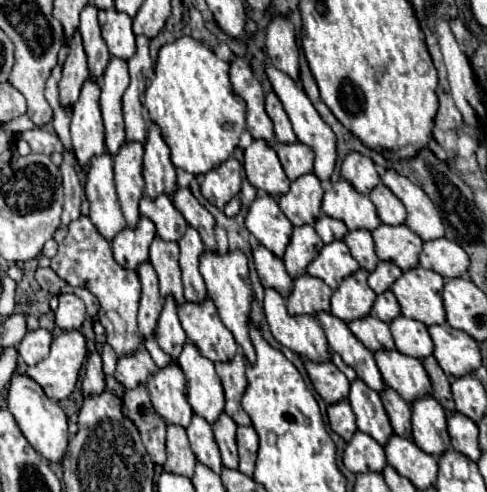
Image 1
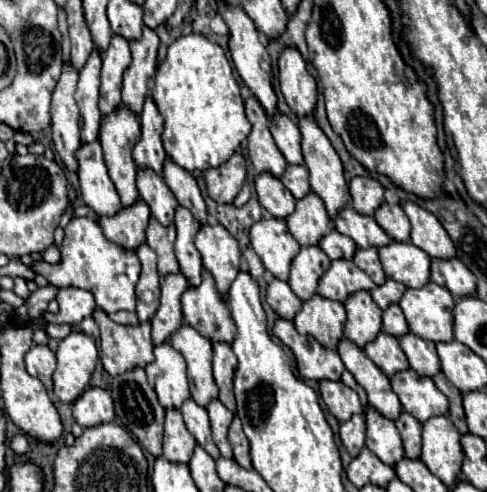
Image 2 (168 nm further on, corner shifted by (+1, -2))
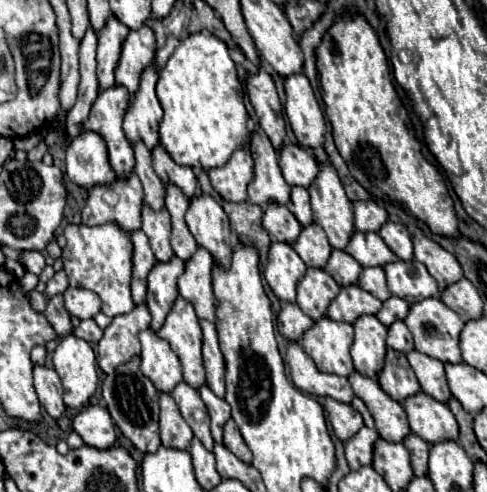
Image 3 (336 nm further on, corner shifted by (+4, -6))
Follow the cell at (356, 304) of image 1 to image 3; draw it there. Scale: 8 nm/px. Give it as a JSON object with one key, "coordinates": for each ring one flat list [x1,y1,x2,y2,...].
{"coordinates":[[360,316,356,322,354,322,354,346,352,346,352,360,354,360,354,366,356,370,362,374,362,376,368,376,372,380,378,380,382,368,384,368,384,358,386,358,386,332,388,328,384,324,380,324,376,320,376,316]]}

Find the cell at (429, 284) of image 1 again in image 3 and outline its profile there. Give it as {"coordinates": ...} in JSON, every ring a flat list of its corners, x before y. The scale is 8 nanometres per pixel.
{"coordinates":[[426,298,426,300,410,306,410,312,404,322,414,336,414,346,418,352,422,352,430,358,436,358,444,364,446,362,450,362,450,364,462,362,458,340,460,340,460,332,464,328,464,320,456,312,452,312,440,298]]}

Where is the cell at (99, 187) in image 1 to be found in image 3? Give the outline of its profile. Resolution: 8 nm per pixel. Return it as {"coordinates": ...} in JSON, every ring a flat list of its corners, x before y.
{"coordinates":[[84,130,80,136,72,138,66,150,66,174,84,188,108,184,116,178,116,172,108,162,106,142,100,134]]}

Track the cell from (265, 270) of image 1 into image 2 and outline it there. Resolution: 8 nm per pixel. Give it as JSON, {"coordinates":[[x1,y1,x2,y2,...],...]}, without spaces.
{"coordinates":[[279,278,269,280,267,302,277,312,277,316,287,318,287,320,293,320,293,316,301,308,301,300,295,296,295,292,289,288,289,284]]}

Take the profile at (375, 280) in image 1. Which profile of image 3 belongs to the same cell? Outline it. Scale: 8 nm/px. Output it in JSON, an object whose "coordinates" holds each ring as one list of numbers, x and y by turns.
{"coordinates":[[392,296,382,304,382,310,376,314,376,318,384,326,390,326,392,320,404,320,404,316,408,314,408,308,410,308,410,304,406,300,402,300,398,296]]}

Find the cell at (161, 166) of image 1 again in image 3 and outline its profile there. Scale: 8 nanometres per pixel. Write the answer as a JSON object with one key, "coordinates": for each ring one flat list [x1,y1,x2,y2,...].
{"coordinates":[[152,62,140,76,140,88,132,94,130,106,124,116,124,134,134,144,144,140,144,144,152,150,158,140,158,126,162,120,162,108,156,98,154,86,158,80,158,68]]}

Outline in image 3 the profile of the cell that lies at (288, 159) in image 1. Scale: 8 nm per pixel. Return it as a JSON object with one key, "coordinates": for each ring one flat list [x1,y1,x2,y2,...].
{"coordinates":[[294,186,292,188,290,212,296,216,296,220,300,222,302,228,306,228,308,224,314,222,312,208,310,208,310,196,308,196,308,190,306,188,300,188,300,186]]}

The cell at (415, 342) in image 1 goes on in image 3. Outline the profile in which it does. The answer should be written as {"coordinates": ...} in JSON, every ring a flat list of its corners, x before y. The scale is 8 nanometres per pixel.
{"coordinates":[[412,350,408,354,408,362,422,386,422,390,432,396,434,400,446,404,452,398,452,392,448,388,446,382,446,372,444,372,444,364,436,358,430,358,426,354,420,354,416,350]]}

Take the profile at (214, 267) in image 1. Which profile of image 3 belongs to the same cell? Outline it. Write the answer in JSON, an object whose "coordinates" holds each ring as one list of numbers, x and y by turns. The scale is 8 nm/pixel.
{"coordinates":[[208,194,194,196,186,212,186,224,196,242,206,248,214,260,228,268,230,264,230,224,220,202]]}

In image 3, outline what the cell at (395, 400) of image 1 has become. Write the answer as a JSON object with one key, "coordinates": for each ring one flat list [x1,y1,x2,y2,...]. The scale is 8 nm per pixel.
{"coordinates":[[408,434,406,440,404,440,404,446,410,450,414,474,416,476,426,476,428,474,428,448,430,448,430,444,424,442,416,434]]}

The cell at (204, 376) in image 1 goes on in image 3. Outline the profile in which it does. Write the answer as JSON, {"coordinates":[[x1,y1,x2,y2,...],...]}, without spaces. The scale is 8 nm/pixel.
{"coordinates":[[180,294,172,304,170,314,166,316,162,328,158,330,158,336,168,340,172,350,178,354,180,362,182,362,182,372,184,372,184,382,200,388,202,384,206,384,206,372,202,366,202,330,198,324,198,316,192,308,192,304,188,304,188,300,184,300]]}

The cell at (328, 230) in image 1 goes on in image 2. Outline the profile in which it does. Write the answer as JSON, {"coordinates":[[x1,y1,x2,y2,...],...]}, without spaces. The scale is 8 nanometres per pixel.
{"coordinates":[[331,230,327,236,323,236,323,240,319,242,319,248,331,258,353,258,355,254,355,242,349,236,343,236,335,230]]}

